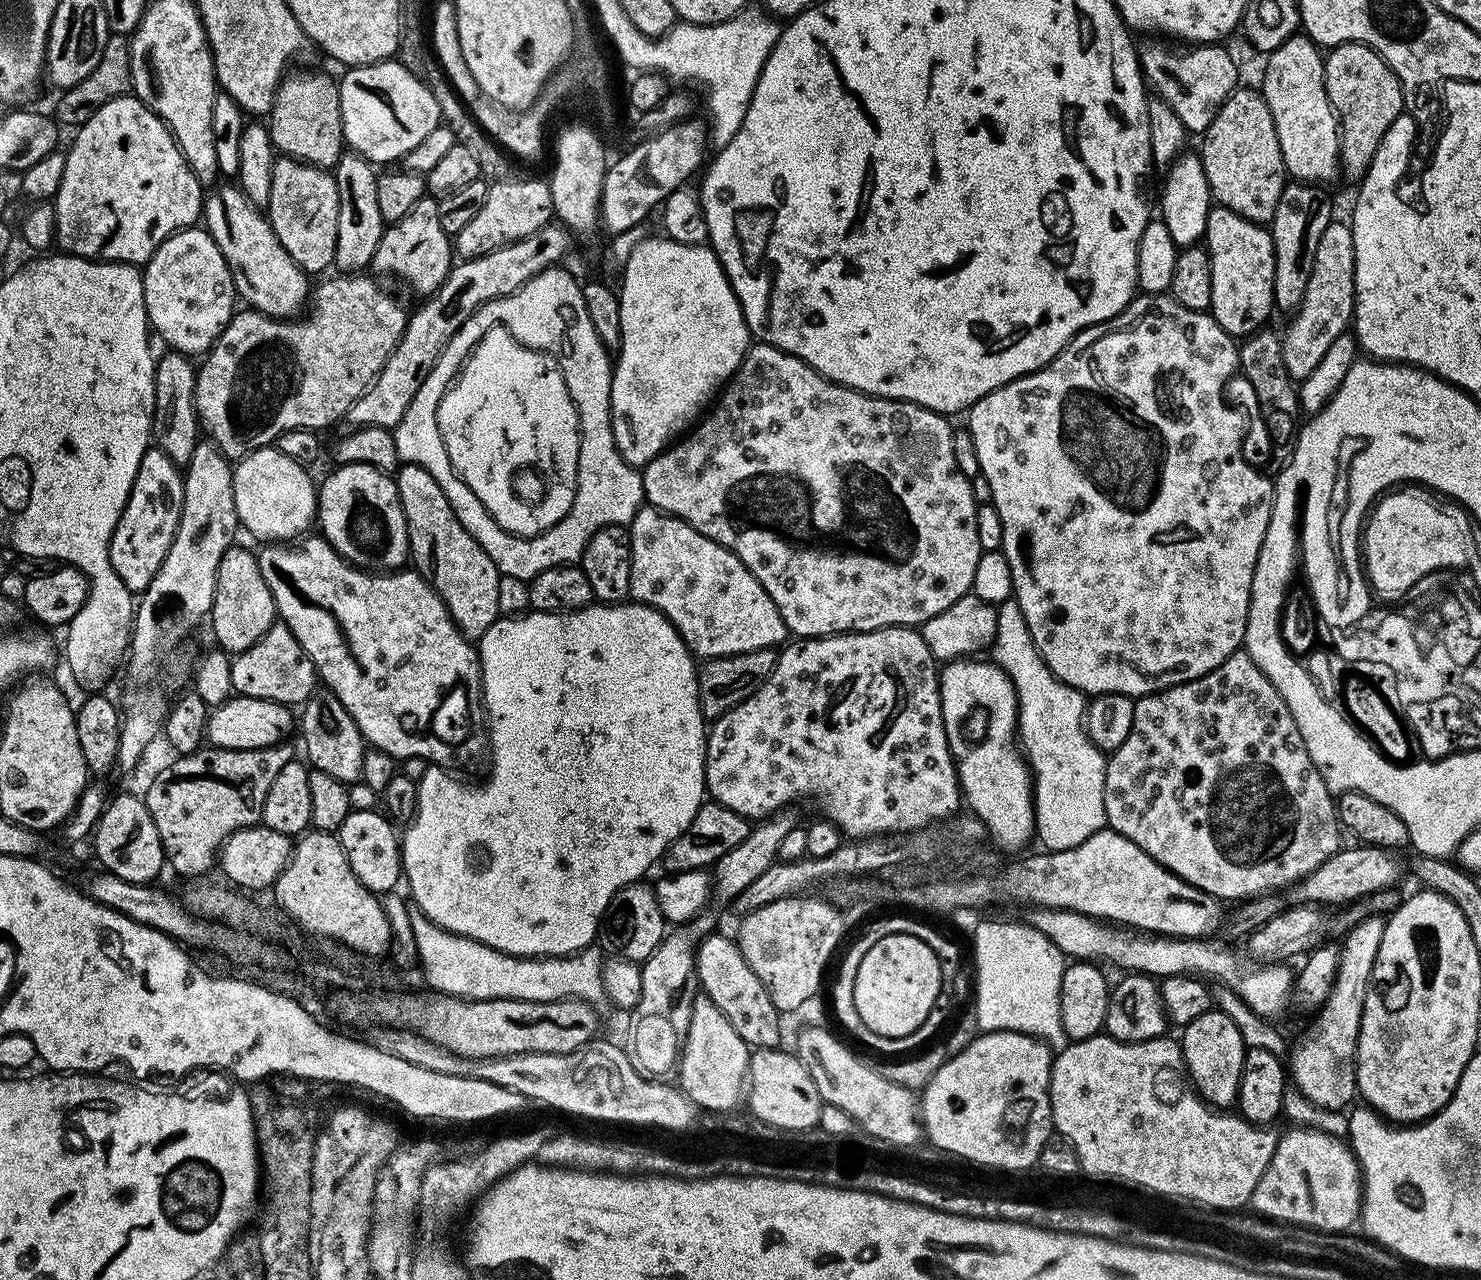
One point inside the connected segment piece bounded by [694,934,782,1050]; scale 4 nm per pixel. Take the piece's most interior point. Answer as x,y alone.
730,985

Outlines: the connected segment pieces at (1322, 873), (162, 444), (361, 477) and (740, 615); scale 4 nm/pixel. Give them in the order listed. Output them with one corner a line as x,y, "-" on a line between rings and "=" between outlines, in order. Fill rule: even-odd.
1371,846
1341,847
1318,870
1304,877
1291,889
1295,903
1300,906
1325,906
1324,904
1340,904
1347,906
1353,902
1363,901
1365,896
1381,892
1386,888
1396,888
1400,880
1402,864
1395,860
1393,853
1386,848
=
165,351
164,357
156,360
156,373
154,374
154,414
152,415
152,440
155,447
160,448
177,466
186,466
194,454
194,446
202,439
200,418
196,414
196,389
197,365
183,352
=
341,464
318,488
318,528
347,560
370,572
394,572
409,563
408,531
396,481
369,464
=
641,506
638,510
638,514
632,519
628,528
628,537
630,538
630,554
632,555
632,561
630,562
631,599
637,604
645,604
663,614
672,623
674,630
678,630
678,634
684,640
684,645
692,653
693,657
711,658
713,656
746,654
750,650
776,648
789,639
790,633
786,622
782,618
782,614
778,614
778,606
774,606
770,594
766,594
766,590
760,585
758,578
754,578
754,574
750,569
729,548
724,548
717,540
711,540
706,534
698,534
698,530
694,530
694,526
690,526
685,520
670,516
666,512
660,512
657,508
651,506

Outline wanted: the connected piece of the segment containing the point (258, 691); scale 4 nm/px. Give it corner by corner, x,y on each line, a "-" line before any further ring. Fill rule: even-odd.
277,622
250,646
250,650
235,653
232,662
232,691
233,693
273,700
279,704
289,706
303,705
309,700
318,688
318,673
314,662
302,650
298,638
288,629
283,622
-
317,684
317,685
316,685

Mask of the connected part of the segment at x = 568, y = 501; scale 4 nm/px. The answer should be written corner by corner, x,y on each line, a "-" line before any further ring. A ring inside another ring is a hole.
495,327
486,330
486,334
482,339
476,343
472,348
472,353
468,355
468,361
460,367
460,373
456,375
452,385
446,390
442,402
438,402
438,414
436,415
438,422
438,430
442,434
442,442
446,446
446,454
450,454
450,462
454,466
454,470
460,475
460,480
466,482
466,486
470,486
470,490
474,490
474,494
478,494
478,502
482,502
482,506
486,506
486,510
494,518
494,522
498,522
498,526
502,526
502,530
506,530
512,536
537,536
542,534
550,526
557,524
566,513
570,510
570,506
576,497
576,483
578,482
578,450
580,449
580,419
578,418
578,410
572,401
572,392
566,390
566,382
560,367
556,365
556,361
551,356
546,355
545,352
536,352
533,348
528,348
522,342
518,342
507,328

